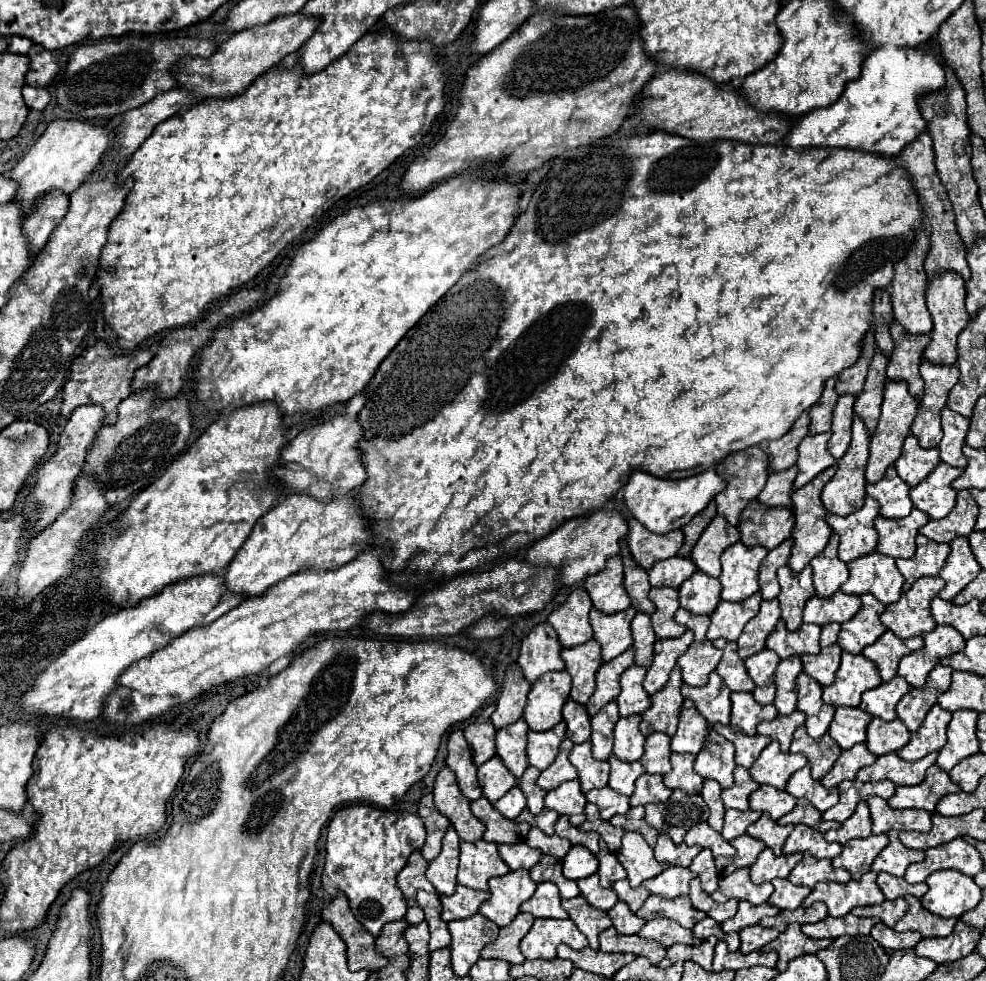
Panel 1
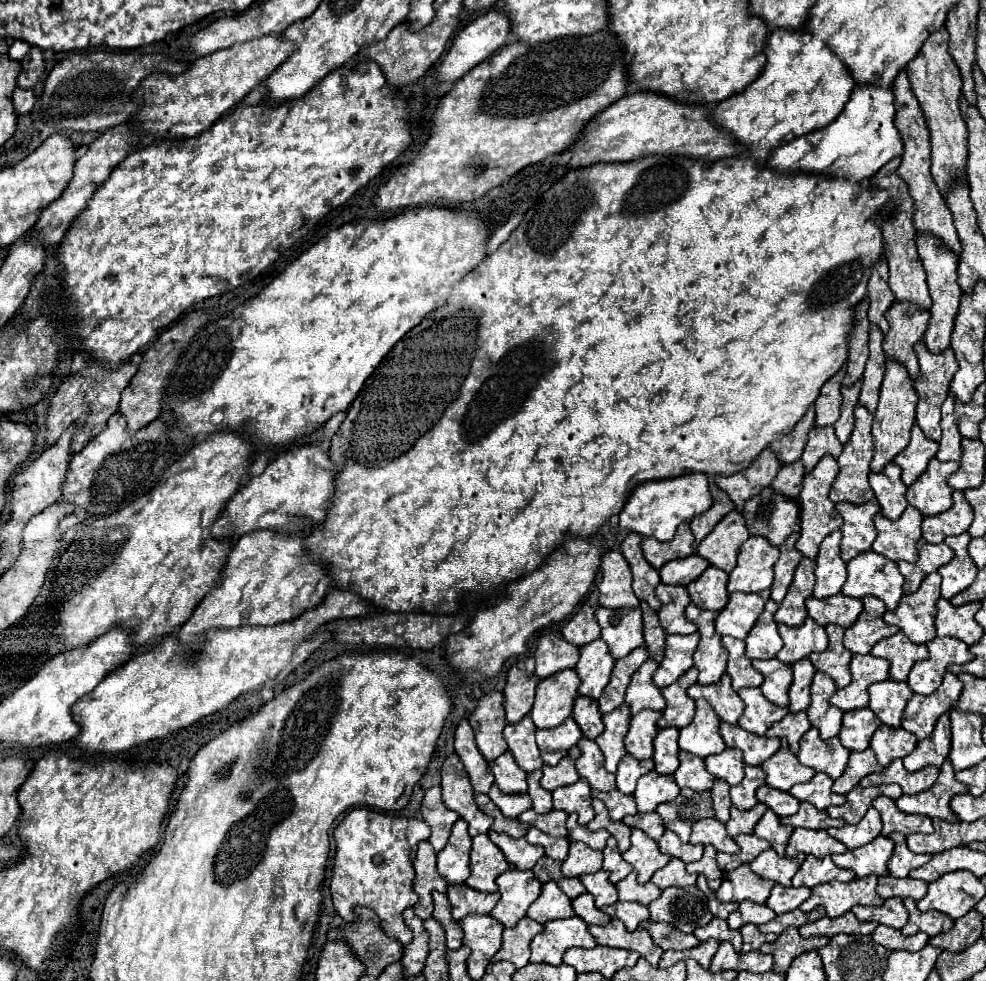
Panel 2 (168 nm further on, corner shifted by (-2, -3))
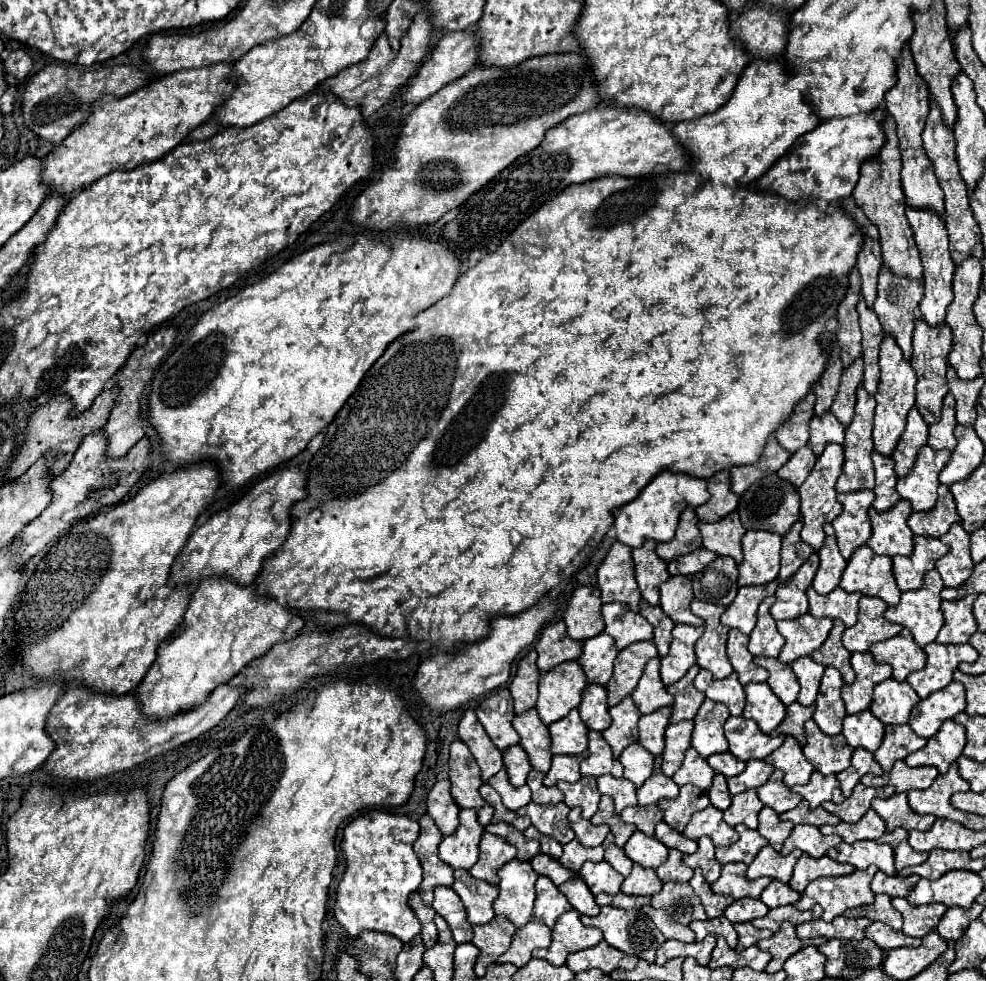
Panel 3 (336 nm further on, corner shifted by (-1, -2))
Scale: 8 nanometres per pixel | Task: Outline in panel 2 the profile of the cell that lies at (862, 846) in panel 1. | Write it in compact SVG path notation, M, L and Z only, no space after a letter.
M878 836L872 842L856 848L856 850L846 850L844 854L834 854L832 860L840 868L854 870L858 878L864 878L868 874L886 876L892 850L894 850L894 842L890 838Z

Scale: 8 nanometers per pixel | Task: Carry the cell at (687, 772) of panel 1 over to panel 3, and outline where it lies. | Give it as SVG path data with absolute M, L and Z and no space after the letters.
M689 749L685 753L685 759L683 759L683 765L679 767L679 771L673 775L673 781L681 787L681 785L695 785L699 789L709 789L711 787L711 781L715 777L715 771L709 767L709 763L695 751L695 749Z

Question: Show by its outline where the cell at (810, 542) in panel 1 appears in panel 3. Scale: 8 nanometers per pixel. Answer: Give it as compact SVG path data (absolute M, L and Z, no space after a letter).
M829 443L823 451L821 457L817 457L817 463L813 465L809 477L805 479L805 483L799 487L799 495L801 495L801 515L803 515L803 531L801 531L801 539L803 543L811 545L815 551L821 549L825 533L823 533L823 525L833 521L835 517L839 517L841 513L841 505L837 503L837 493L835 493L835 483L837 477L841 475L841 467L843 467L843 447L837 443Z

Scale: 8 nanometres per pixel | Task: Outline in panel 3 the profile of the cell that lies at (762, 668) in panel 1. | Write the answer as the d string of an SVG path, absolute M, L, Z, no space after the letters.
M755 657L755 663L769 671L769 687L771 691L783 701L783 705L791 705L797 699L799 693L799 681L791 669L791 665L783 665L777 659L769 657Z

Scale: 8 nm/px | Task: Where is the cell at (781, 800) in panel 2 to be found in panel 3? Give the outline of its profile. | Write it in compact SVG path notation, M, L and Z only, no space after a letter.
M775 769L767 779L767 783L757 789L757 795L767 807L773 807L777 813L791 811L801 801L797 793L793 793L789 787L783 785L783 771L779 773L779 769Z

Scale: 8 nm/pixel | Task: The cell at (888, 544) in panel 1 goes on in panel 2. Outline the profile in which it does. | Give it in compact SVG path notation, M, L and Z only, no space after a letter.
M908 506L898 520L888 520L882 514L874 516L874 526L878 530L878 536L872 544L872 550L886 556L888 560L906 560L916 562L916 542L920 540L920 526L922 526L922 514Z

